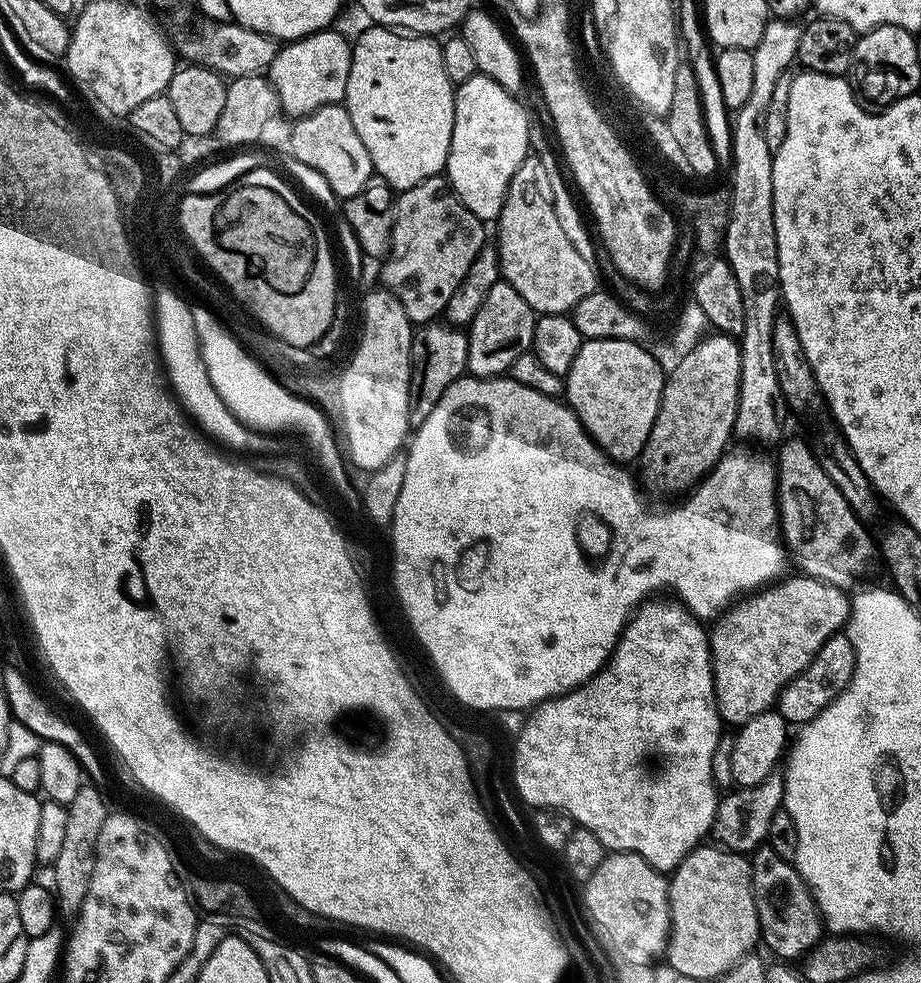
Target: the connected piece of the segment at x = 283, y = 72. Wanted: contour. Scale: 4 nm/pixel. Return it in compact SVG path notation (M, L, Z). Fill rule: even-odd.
M325 30L285 43L268 67L266 76L280 95L283 115L299 118L323 104L339 104L344 99L346 82L350 78L352 44L340 32Z

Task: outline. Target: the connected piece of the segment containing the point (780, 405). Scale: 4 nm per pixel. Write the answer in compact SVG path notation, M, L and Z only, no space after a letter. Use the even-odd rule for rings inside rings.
M788 18L769 19L762 30L762 38L751 49L754 86L750 89L750 98L746 98L744 105L734 112L736 121L732 124L732 192L730 191L728 229L724 231L722 245L723 259L732 267L742 292L745 314L745 325L738 337L742 374L738 386L734 432L744 440L761 440L764 444L774 443L773 445L785 435L786 405L782 386L778 386L778 370L774 362L774 322L778 315L776 304L778 308L782 297L778 274L778 246L774 234L774 154L766 142L766 114L774 90L781 83L780 75L796 60L800 29L799 23L796 24Z

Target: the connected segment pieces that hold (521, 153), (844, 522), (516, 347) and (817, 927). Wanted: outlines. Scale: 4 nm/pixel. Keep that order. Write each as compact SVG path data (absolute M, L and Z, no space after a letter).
M471 76L455 89L456 101L454 102L454 130L450 138L450 154L446 179L452 186L453 192L460 201L478 219L485 222L499 221L500 211L506 202L506 194L518 166L530 155L528 148L528 112L516 101L513 93L507 92L494 78Z
M785 439L779 445L780 456L776 466L776 503L780 505L780 534L785 549L790 553L793 565L797 564L799 571L806 576L813 576L815 580L826 582L830 586L838 586L845 590L851 589L851 584L859 576L868 572L872 563L877 563L878 548L868 537L865 521L859 520L854 510L842 498L842 490L826 478L826 470L822 470L820 460L815 451L804 440Z
M503 278L499 280L490 289L490 294L486 294L486 302L482 302L482 306L478 309L478 314L474 314L471 324L467 325L468 372L471 375L485 378L511 373L514 361L522 353L531 349L537 315L536 311L526 302L526 298L522 298L522 294L518 294L518 290L514 290L514 286L507 284Z
M761 846L751 853L752 893L758 910L760 935L773 957L784 962L799 961L822 939L820 911L811 890L798 874L793 861L784 860L773 848Z

